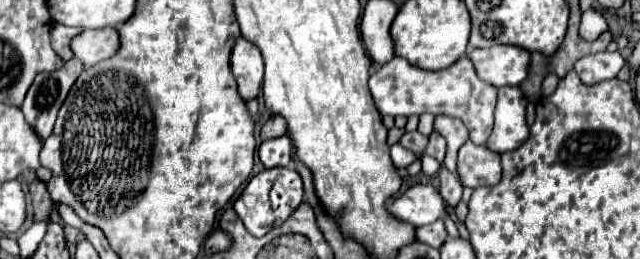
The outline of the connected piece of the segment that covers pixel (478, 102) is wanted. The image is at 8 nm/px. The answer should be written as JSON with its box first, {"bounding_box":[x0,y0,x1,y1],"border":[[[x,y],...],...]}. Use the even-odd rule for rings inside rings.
{"bounding_box":[369,57,497,145],"border":[[[395,57],[369,77],[369,89],[381,115],[451,115],[467,125],[469,137],[475,145],[483,145],[493,131],[497,89],[477,77],[473,63],[467,57],[457,59],[451,67],[441,71],[425,71],[413,67],[407,59]]]}

